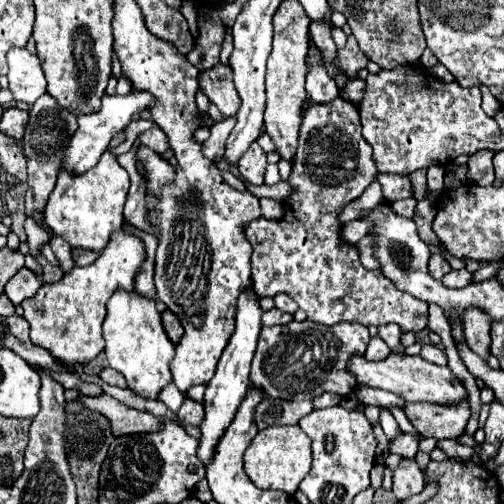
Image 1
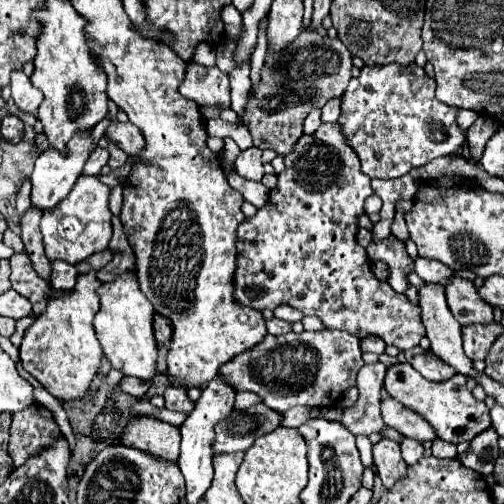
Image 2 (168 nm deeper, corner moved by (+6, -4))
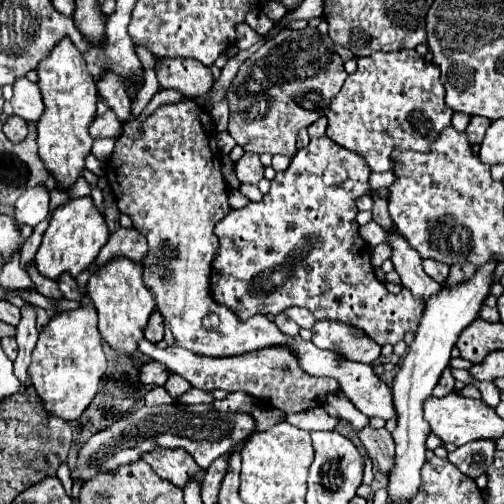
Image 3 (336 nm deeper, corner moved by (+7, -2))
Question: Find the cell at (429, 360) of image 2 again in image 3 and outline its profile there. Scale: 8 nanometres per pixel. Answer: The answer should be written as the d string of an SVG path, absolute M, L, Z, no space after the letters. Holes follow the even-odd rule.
M448 366L448 370L444 370L440 382L438 382L436 388L434 388L434 396L436 396L436 398L442 398L442 396L448 396L452 390L454 390L454 378L452 378L450 366Z

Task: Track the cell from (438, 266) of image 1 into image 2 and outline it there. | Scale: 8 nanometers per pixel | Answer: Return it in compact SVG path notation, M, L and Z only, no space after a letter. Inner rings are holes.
M417 258L415 260L415 272L419 274L419 278L423 278L425 282L443 282L445 278L449 278L453 274L453 270L437 260L429 260L429 258Z

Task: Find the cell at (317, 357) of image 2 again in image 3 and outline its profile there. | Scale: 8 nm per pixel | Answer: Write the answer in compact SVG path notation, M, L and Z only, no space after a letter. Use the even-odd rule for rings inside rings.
M142 338L138 342L138 352L142 352L144 356L156 362L164 362L172 372L186 378L194 388L208 390L208 392L212 390L246 392L254 396L256 400L266 400L270 406L282 410L284 414L294 414L294 412L322 406L326 402L328 392L338 390L336 382L332 382L330 378L308 378L308 374L304 374L300 366L296 366L296 358L292 358L292 354L288 354L286 350L276 350L276 348L256 350L252 354L242 354L236 358L210 358L210 356L194 354L176 344L158 346Z

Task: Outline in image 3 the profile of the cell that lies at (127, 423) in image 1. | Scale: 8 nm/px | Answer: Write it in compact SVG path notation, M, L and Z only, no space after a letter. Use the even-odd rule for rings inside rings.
M154 450L152 454L146 454L144 460L160 478L170 480L178 488L184 488L190 480L204 480L204 470L186 450Z

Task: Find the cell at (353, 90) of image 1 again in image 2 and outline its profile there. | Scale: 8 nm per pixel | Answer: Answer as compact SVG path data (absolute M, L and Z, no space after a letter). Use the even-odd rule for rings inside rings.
M331 98L323 106L323 122L335 122L341 114L341 98Z

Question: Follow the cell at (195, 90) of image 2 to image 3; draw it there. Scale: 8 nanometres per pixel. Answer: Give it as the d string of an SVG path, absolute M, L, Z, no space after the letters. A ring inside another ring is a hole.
M160 58L154 66L160 88L174 88L186 96L202 96L212 86L212 70L194 58Z

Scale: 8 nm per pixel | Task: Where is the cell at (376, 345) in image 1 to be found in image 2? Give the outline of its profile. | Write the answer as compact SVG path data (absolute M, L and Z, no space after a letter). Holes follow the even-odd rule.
M365 364L357 374L359 400L355 406L345 408L341 424L353 434L381 434L387 424L381 416L381 384L385 376L385 364Z

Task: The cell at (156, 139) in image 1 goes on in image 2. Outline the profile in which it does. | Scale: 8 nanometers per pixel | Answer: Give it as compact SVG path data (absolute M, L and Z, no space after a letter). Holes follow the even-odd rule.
M111 122L111 126L107 128L107 134L111 136L111 140L129 156L137 156L143 148L145 148L145 138L139 132L139 128L131 122L121 124L121 122Z

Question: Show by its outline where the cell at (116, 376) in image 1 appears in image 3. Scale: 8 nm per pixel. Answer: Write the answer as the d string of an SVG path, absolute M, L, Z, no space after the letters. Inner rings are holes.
M146 362L140 370L140 380L146 384L164 384L168 380L168 366L160 362Z

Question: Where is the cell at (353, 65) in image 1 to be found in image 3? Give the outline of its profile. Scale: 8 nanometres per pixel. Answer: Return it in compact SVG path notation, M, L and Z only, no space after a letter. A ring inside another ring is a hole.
M316 28L304 30L280 30L274 38L266 40L244 64L240 66L236 78L228 88L228 106L230 106L230 122L228 134L236 140L244 152L256 154L296 154L296 134L300 128L314 124L318 118L328 114L328 106L332 96L336 96L346 80L346 70L342 58L334 52L334 44L330 36L320 34Z

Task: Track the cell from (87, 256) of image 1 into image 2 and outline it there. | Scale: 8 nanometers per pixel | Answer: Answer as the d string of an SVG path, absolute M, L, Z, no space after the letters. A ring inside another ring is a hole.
M107 248L107 250L103 250L103 252L97 252L97 254L89 256L87 260L83 260L77 268L79 268L81 274L85 274L85 272L89 272L89 270L101 270L111 258L113 258L113 252Z

